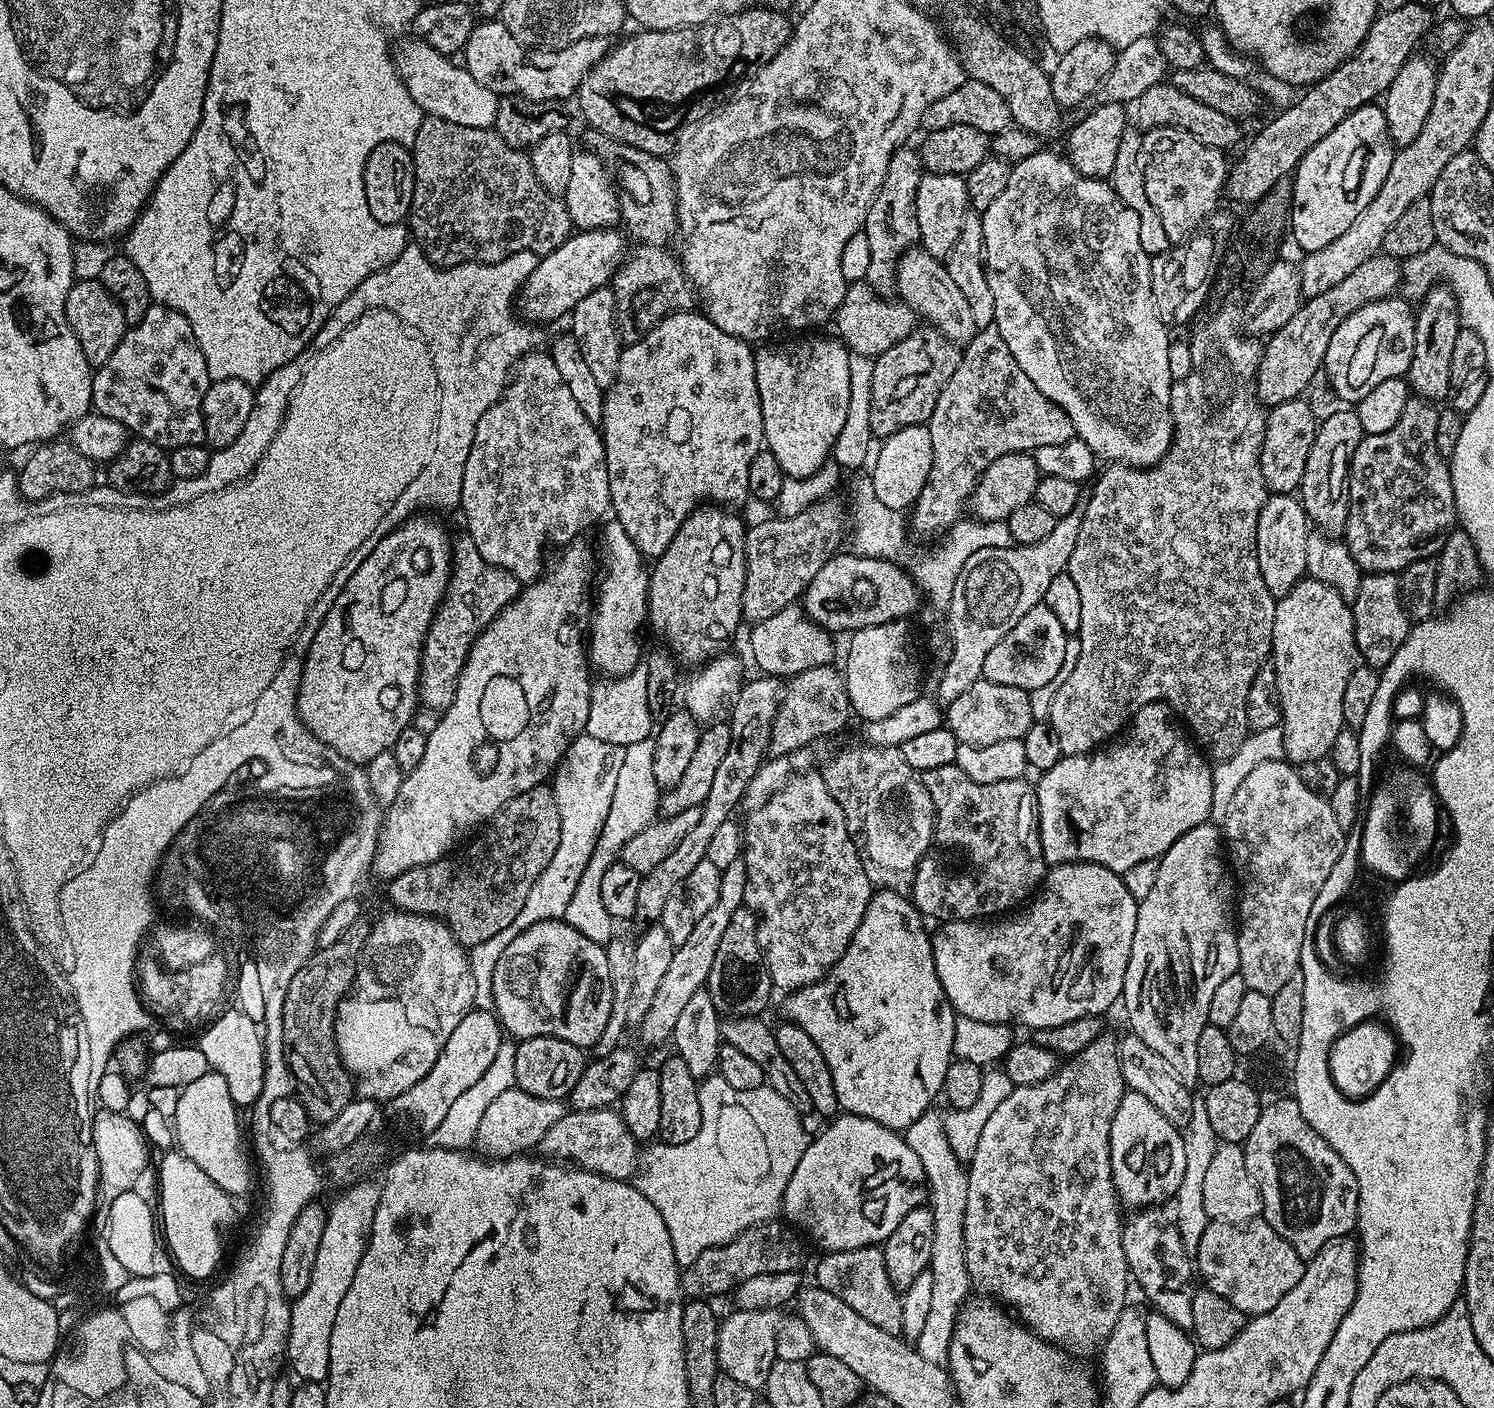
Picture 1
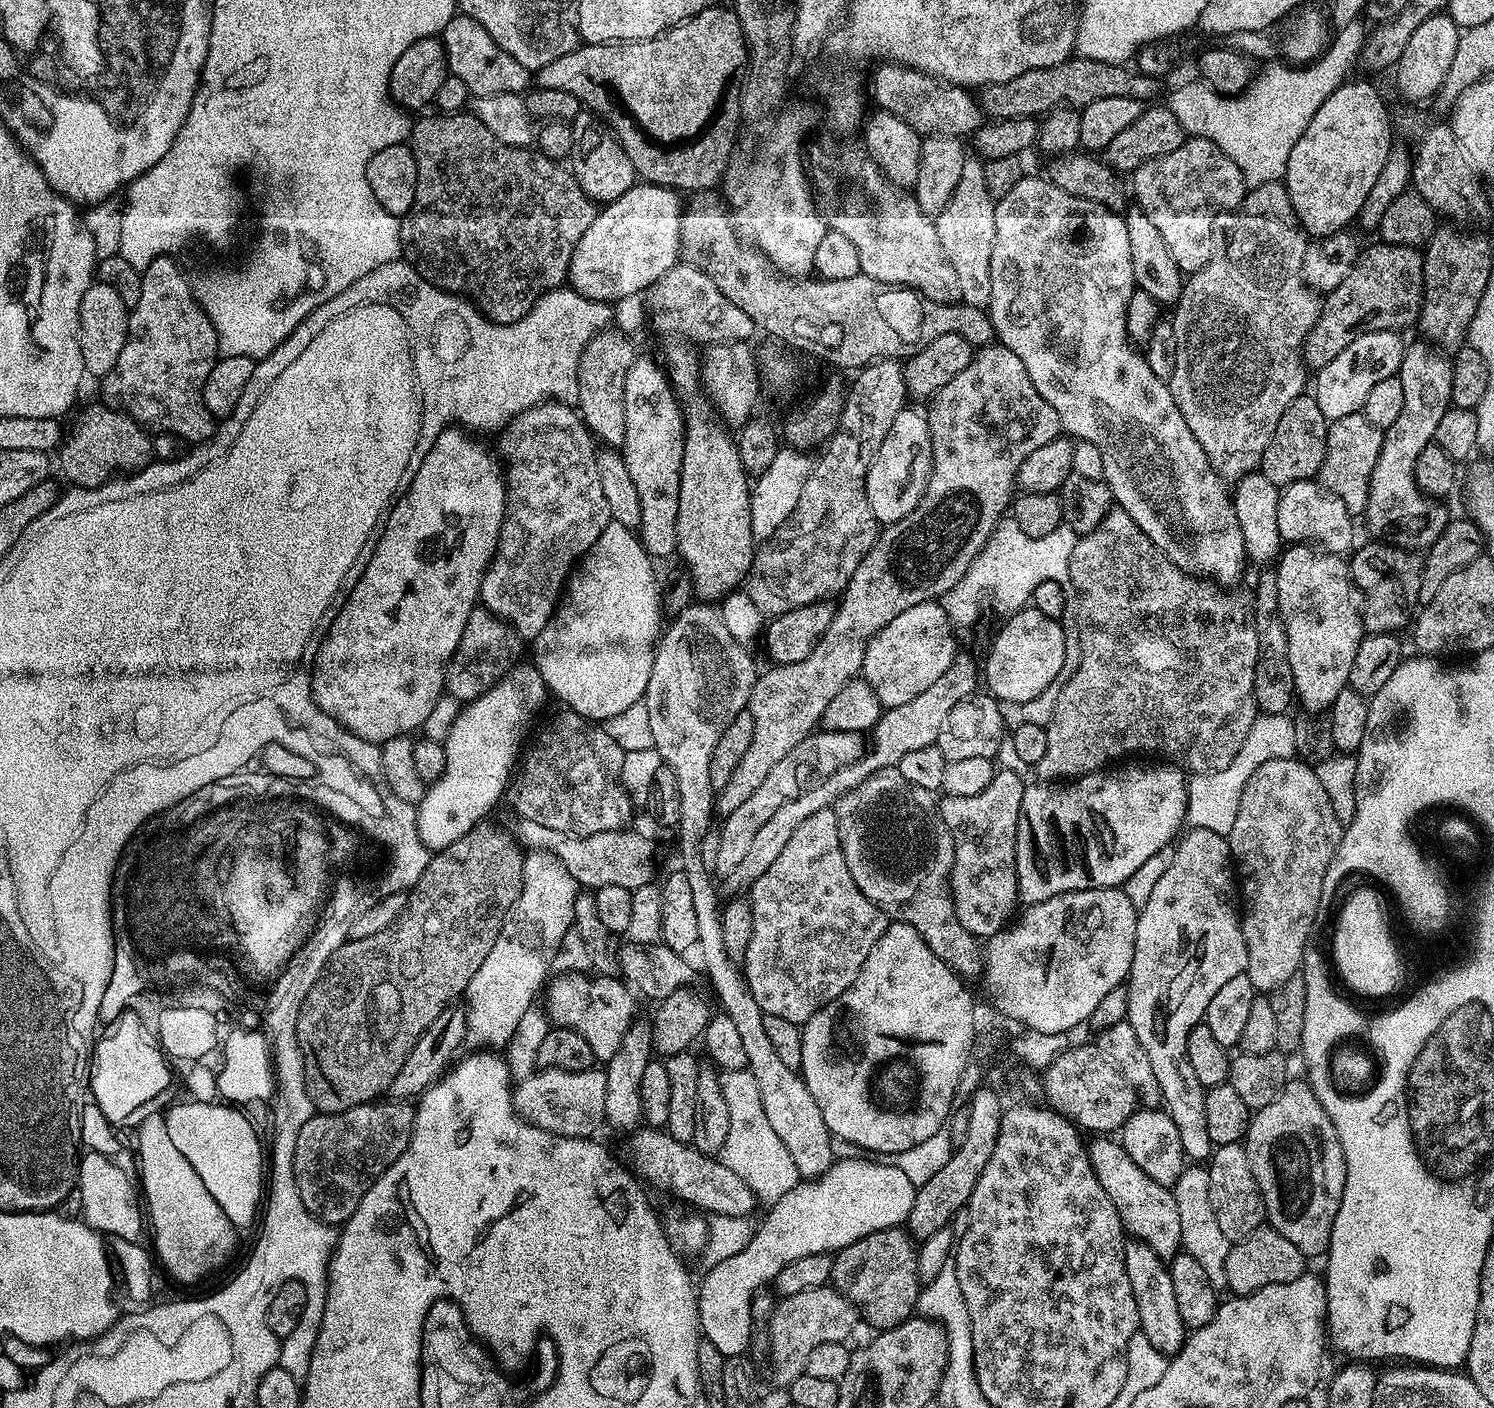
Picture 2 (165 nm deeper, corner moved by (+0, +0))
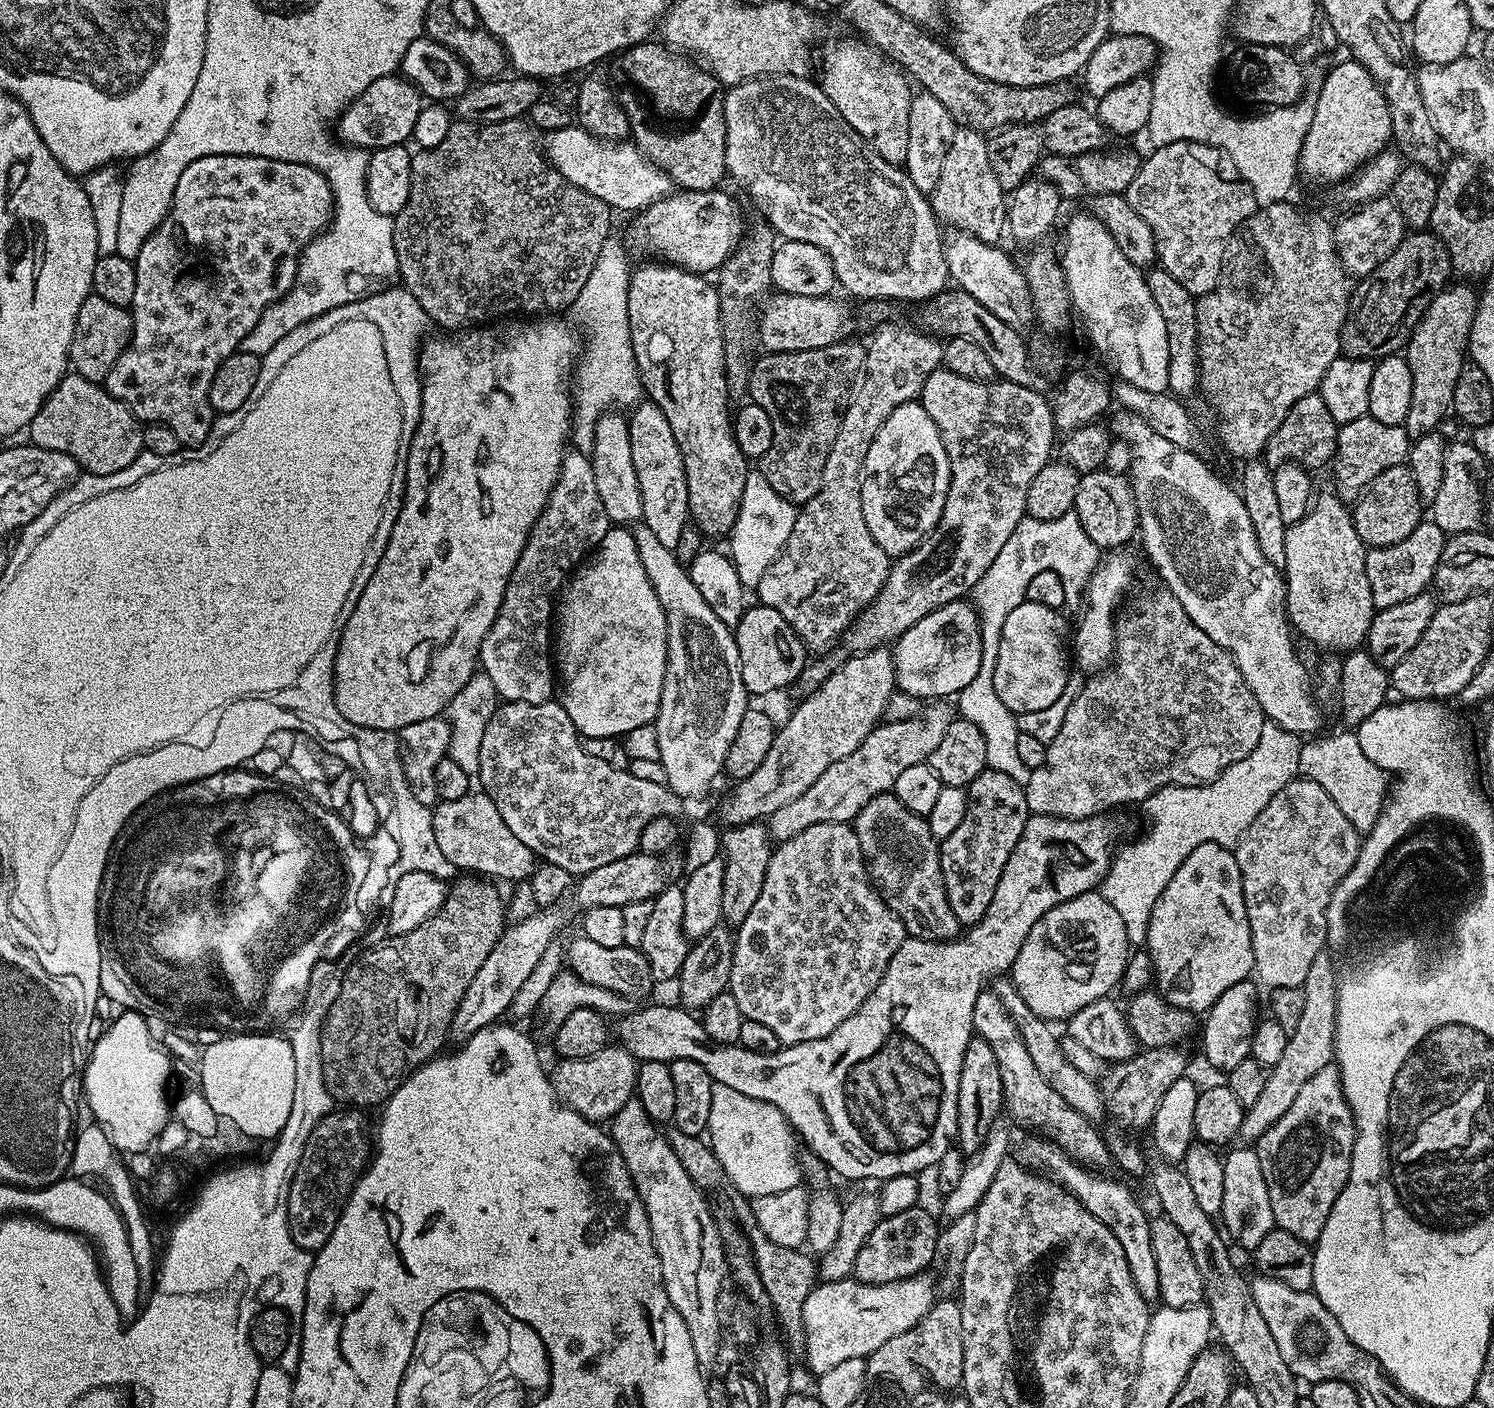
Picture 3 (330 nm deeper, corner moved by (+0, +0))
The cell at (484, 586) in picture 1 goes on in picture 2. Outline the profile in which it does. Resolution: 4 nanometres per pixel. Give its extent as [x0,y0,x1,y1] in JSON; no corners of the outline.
[444,606,521,702]

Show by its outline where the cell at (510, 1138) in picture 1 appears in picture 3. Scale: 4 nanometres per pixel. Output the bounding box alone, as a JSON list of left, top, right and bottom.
[550,1046,638,1122]

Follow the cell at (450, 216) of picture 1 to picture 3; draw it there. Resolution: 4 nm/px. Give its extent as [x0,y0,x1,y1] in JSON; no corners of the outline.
[392,119,613,330]

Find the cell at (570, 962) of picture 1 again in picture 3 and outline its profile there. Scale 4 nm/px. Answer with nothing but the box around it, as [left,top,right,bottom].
[619,1004,726,1064]

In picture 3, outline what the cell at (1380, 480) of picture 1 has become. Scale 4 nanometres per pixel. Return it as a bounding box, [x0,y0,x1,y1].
[1403,282,1478,437]

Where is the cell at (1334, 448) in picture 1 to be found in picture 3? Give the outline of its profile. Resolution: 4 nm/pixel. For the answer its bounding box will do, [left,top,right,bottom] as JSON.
[1330,416,1410,502]

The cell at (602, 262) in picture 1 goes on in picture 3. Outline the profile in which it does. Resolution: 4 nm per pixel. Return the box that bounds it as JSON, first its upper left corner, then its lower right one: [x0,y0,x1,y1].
[627,190,738,273]

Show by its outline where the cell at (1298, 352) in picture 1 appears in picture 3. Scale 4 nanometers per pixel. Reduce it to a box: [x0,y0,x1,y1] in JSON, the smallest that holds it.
[1340,230,1452,360]

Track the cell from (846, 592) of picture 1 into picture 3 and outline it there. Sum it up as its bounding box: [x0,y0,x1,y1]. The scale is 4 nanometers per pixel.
[734,603,810,697]

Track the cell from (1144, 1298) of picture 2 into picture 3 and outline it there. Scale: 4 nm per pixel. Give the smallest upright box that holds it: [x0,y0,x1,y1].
[1019,1136,1159,1302]

